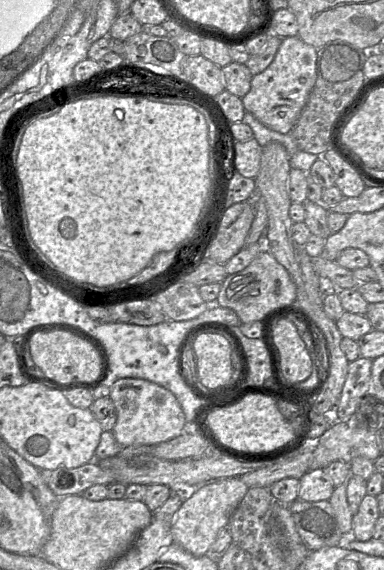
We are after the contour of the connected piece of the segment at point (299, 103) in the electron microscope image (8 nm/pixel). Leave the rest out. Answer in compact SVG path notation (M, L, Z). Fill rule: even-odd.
M298 36L281 39L273 61L263 72L252 76L250 90L241 99L245 111L264 126L281 134L290 134L316 81L317 49Z

